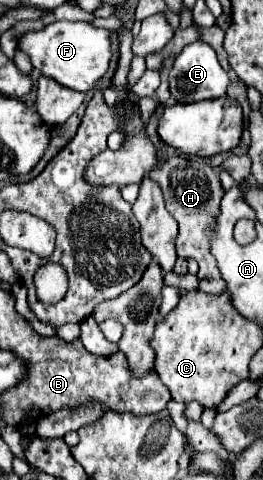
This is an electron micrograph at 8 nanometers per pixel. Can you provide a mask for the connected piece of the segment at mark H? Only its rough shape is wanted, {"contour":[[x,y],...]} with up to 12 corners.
{"contour":[[174,155],[148,175],[178,221],[176,254],[200,265],[196,291],[224,283],[210,237],[224,197],[208,163]]}

